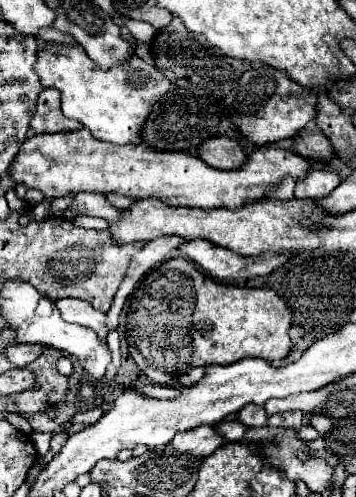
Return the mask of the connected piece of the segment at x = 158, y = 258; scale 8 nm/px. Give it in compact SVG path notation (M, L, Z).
M176 235L157 237L157 239L149 241L137 255L133 255L133 259L129 263L129 269L127 269L127 275L125 275L123 283L119 285L119 289L115 293L111 309L107 311L107 327L109 327L109 331L117 329L119 313L121 313L129 293L135 289L137 281L167 261L171 251L178 249L183 242L184 240Z

